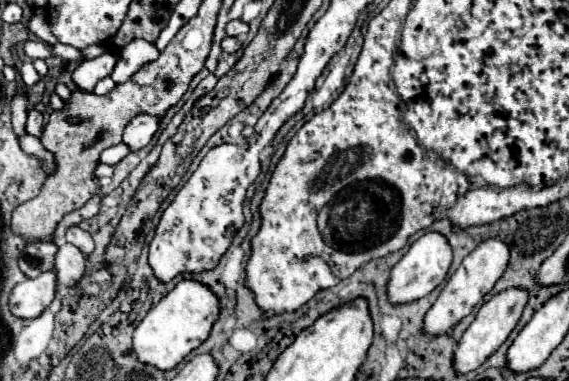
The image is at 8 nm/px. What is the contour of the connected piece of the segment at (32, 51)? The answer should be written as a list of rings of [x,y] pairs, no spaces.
[[[26,40],[24,44],[24,54],[28,58],[48,58],[50,56],[50,48],[44,44],[44,42],[32,42],[32,40]]]

